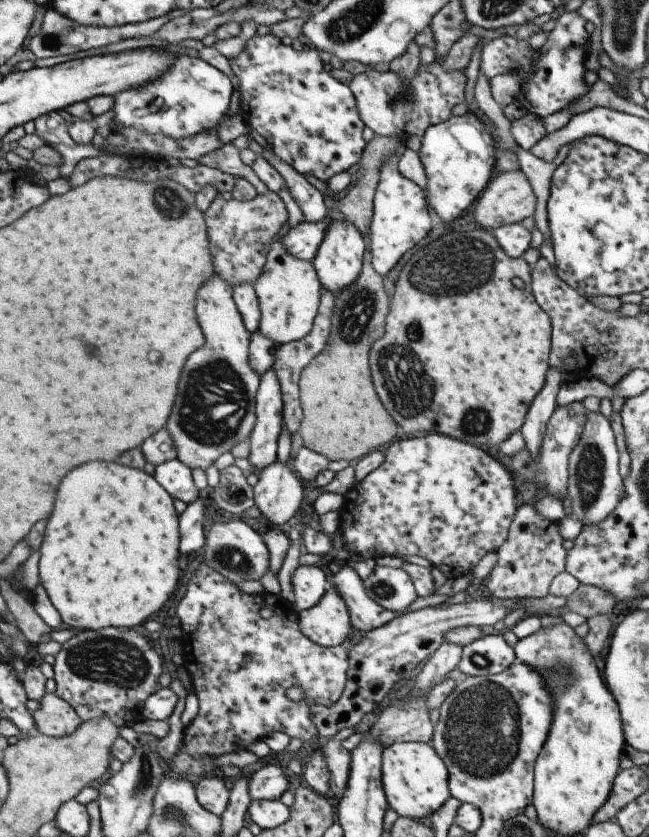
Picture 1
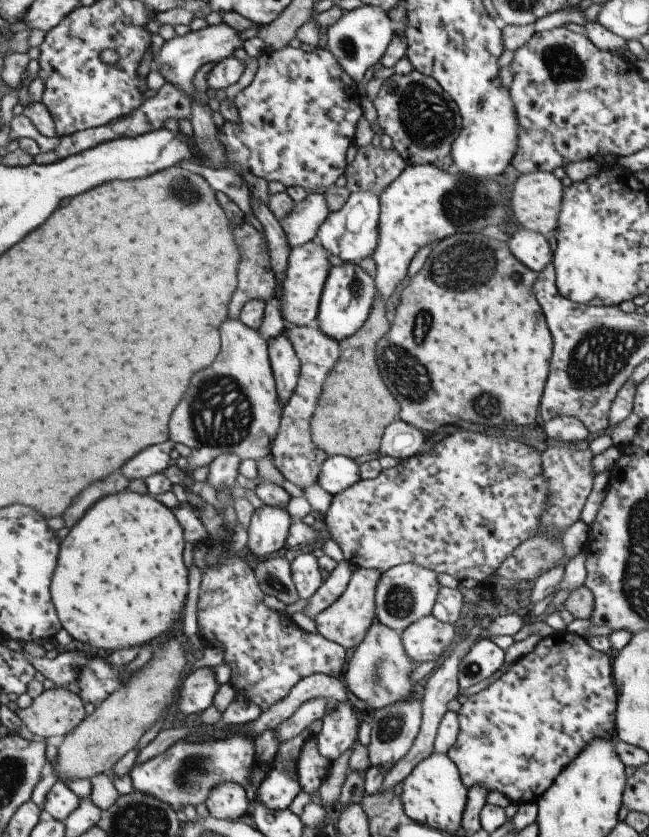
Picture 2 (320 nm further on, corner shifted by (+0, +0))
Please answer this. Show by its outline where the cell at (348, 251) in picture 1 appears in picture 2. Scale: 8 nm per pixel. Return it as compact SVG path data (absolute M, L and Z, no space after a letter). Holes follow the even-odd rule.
M343 262L339 266L329 266L327 278L321 288L314 326L333 340L349 338L353 332L357 332L363 326L363 322L369 316L371 302L375 298L375 290L374 280L355 263Z

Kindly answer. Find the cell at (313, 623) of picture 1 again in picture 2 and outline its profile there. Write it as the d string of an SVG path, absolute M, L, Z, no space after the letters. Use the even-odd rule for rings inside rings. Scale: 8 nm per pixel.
M360 567L351 573L349 582L339 598L313 618L317 633L325 640L341 646L345 651L348 648L355 648L363 640L367 628L373 623L373 592L379 576L380 573L377 570Z

